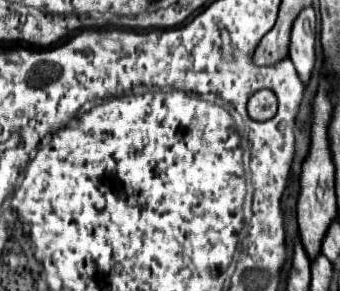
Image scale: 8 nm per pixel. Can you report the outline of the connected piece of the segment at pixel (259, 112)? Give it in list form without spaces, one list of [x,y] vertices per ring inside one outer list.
[[[261,89],[261,91],[253,93],[247,101],[247,113],[255,121],[267,121],[275,115],[275,111],[277,111],[277,99],[267,89]]]

